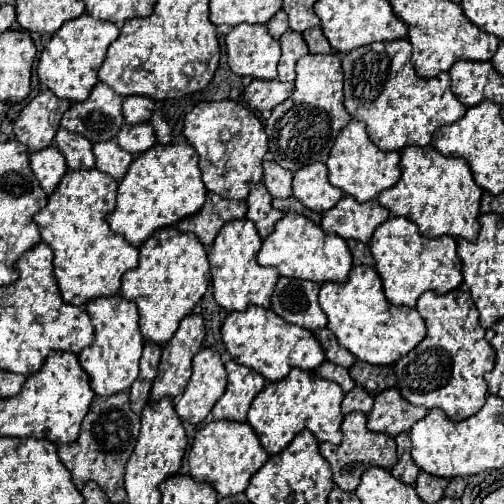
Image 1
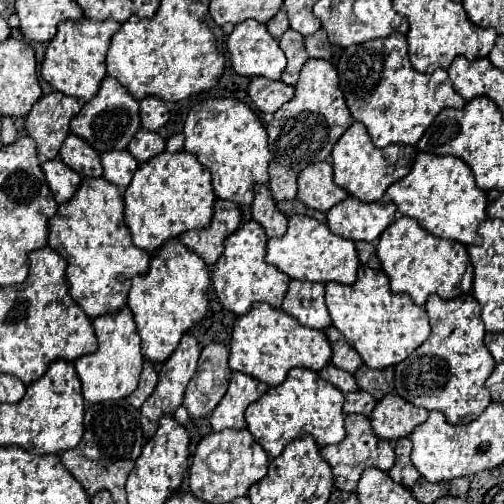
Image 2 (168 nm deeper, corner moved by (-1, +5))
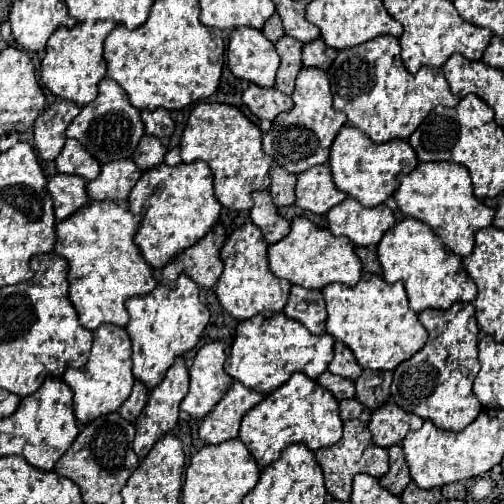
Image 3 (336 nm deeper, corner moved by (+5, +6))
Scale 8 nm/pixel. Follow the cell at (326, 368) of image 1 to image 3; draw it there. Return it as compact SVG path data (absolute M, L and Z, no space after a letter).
M324 372L318 378L318 384L324 386L326 390L330 390L334 394L336 400L344 400L344 398L354 398L354 382L348 378L340 378L332 372Z

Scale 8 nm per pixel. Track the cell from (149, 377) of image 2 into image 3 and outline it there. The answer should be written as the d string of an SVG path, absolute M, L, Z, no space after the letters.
M136 380L136 382L134 382L134 390L132 390L132 394L130 394L128 400L120 406L120 414L122 414L122 418L134 422L134 420L138 418L138 414L142 412L146 400L148 400L148 388L146 388L140 380Z

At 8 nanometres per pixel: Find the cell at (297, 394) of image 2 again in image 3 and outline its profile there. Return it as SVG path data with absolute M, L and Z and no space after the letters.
M302 372L292 374L284 386L276 388L272 394L264 396L248 416L242 418L240 436L238 436L258 462L258 466L268 466L280 458L280 452L288 444L304 442L312 452L324 446L332 446L342 438L342 420L338 416L338 400L328 394L316 380L308 378Z

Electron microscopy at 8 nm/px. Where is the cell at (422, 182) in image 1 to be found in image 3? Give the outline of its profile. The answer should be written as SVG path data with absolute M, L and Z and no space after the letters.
M420 162L410 174L400 174L394 200L404 216L426 222L458 256L468 256L472 252L476 230L490 226L494 218L494 210L474 196L468 170L456 162Z

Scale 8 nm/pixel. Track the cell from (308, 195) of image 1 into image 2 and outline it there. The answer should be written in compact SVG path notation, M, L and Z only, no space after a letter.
M326 161L312 163L298 175L298 199L306 207L326 213L346 197L348 193L334 183L332 165Z

